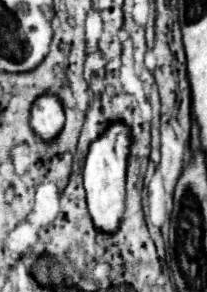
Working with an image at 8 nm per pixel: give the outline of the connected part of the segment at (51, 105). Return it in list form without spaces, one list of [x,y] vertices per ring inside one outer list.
[[[42,94],[32,104],[32,130],[44,140],[54,140],[64,126],[64,110],[54,94]]]

